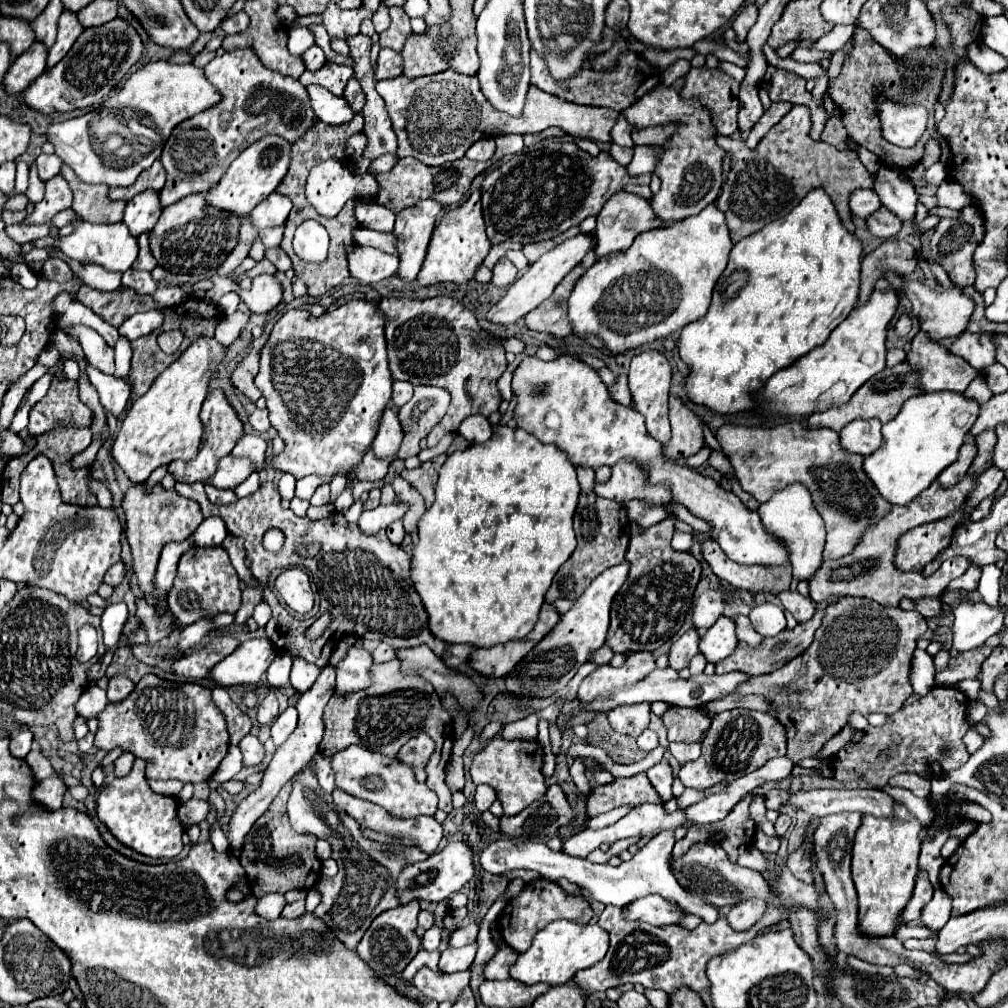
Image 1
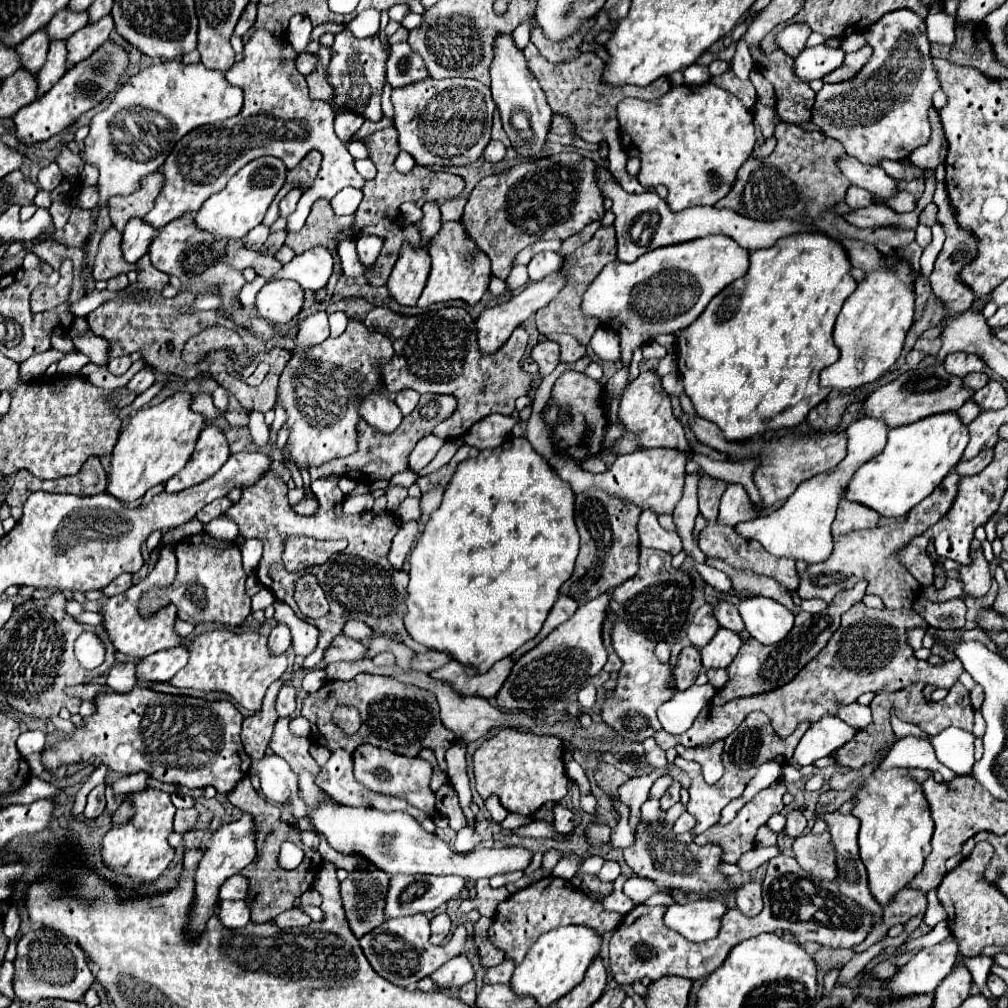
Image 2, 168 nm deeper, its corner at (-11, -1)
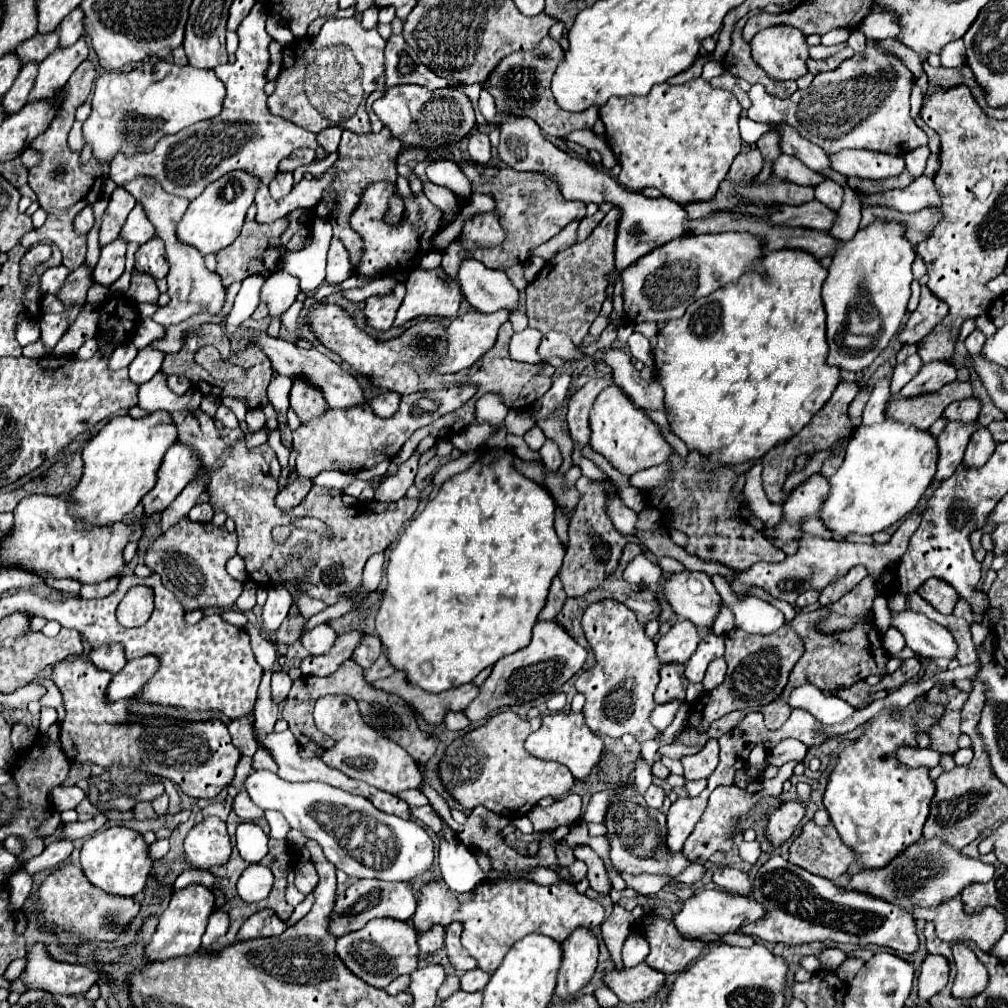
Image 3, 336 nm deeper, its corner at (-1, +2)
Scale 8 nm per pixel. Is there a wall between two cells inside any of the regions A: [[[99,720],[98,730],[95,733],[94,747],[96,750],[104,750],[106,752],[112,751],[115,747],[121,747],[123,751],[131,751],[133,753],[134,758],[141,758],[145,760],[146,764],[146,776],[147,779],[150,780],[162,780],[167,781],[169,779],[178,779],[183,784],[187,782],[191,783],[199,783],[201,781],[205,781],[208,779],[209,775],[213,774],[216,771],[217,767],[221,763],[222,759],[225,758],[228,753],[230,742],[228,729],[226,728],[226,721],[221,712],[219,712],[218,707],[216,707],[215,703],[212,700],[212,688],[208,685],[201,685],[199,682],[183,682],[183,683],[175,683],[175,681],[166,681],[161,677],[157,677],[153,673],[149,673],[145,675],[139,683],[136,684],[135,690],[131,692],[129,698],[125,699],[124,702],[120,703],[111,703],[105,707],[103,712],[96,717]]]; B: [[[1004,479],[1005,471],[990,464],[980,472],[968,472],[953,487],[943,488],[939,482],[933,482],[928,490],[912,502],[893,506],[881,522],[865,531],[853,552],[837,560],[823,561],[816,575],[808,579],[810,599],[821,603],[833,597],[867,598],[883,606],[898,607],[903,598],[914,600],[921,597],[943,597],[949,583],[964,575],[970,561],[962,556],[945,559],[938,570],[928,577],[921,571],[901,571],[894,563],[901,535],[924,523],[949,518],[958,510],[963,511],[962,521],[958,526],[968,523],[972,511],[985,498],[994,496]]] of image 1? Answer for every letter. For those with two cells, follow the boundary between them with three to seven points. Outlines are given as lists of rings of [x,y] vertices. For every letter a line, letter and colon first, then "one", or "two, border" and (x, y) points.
A: one
B: one

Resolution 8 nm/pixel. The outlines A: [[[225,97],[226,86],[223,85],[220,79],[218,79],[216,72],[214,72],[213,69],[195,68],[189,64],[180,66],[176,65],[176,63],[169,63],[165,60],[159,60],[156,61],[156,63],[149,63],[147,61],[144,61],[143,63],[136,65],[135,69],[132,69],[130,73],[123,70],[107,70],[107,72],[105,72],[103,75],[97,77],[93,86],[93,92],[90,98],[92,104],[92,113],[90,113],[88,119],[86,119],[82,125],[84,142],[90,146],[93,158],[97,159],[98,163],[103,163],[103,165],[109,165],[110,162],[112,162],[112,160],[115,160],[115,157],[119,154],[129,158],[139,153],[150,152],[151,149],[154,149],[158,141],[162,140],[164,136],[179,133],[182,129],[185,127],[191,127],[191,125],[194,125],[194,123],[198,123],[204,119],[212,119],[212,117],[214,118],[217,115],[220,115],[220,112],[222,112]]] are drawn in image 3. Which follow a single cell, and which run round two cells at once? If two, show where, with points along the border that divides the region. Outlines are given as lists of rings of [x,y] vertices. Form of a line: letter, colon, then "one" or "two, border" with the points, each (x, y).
A: one

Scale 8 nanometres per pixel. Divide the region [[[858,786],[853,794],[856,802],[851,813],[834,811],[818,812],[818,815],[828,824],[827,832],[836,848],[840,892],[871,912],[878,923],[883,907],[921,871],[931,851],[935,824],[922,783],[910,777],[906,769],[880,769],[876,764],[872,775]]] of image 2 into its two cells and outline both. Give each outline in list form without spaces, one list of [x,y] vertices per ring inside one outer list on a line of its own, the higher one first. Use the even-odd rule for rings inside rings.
[[[876,764],[872,775],[858,786],[853,794],[856,802],[851,813],[860,822],[859,856],[866,867],[872,895],[880,906],[886,907],[891,898],[907,888],[912,877],[921,871],[931,851],[935,824],[922,783],[910,777],[906,769],[880,769]]]
[[[834,811],[830,813],[818,812],[818,815],[820,819],[828,824],[827,832],[829,832],[832,843],[834,843],[836,848],[837,882],[840,892],[851,897],[862,909],[871,912],[875,923],[878,923],[883,916],[883,906],[877,903],[876,898],[872,895],[872,891],[870,891],[867,870],[859,856],[857,836],[860,829],[860,822],[855,816],[852,816],[852,813],[842,814],[841,812]]]

